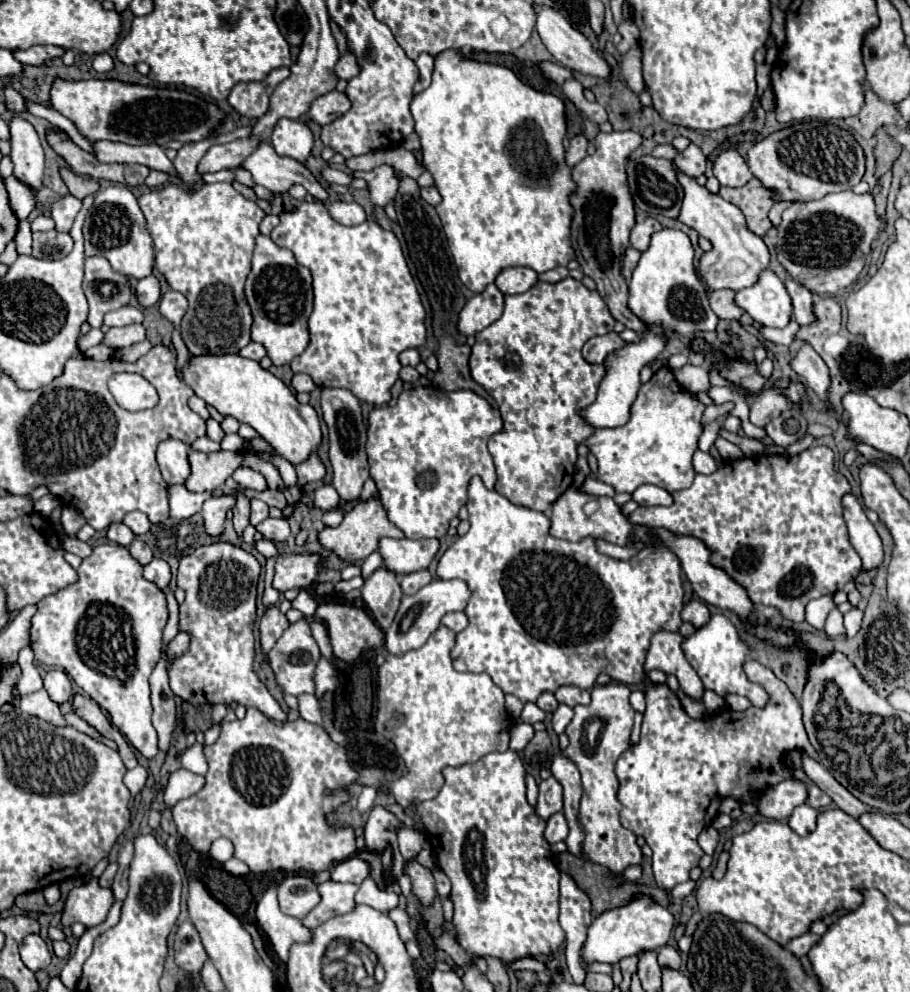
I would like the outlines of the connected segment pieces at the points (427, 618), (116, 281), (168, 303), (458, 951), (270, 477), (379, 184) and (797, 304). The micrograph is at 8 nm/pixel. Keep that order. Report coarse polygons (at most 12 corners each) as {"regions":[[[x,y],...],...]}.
{"regions":[[[434,579],[402,597],[386,651],[422,647],[450,611],[464,611],[464,581]],[[104,257],[84,261],[88,323],[130,303],[130,279]],[[170,291],[160,299],[160,313],[174,327],[188,309],[182,293]],[[444,921],[444,933],[434,939],[458,967],[472,957],[456,941],[454,923]],[[245,454],[242,465],[260,472],[269,489],[285,488],[270,462]],[[380,165],[356,171],[368,183],[374,205],[386,207],[398,193],[394,169]],[[792,279],[786,289],[798,325],[814,323],[812,293]]]}

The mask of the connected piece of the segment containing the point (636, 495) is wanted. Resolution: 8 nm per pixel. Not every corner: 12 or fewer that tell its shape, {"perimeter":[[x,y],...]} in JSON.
{"perimeter":[[656,485],[632,493],[638,505],[670,505],[672,495]]}

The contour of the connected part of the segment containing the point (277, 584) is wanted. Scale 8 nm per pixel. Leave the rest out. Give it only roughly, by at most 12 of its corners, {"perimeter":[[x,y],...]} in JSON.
{"perimeter":[[278,555],[272,587],[306,589],[316,579],[318,555]]}

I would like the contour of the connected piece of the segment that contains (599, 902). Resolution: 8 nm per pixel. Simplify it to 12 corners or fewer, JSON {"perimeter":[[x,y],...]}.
{"perimeter":[[554,855],[592,901],[592,917],[648,895],[668,905],[658,887],[622,885],[604,867],[572,855]]}

